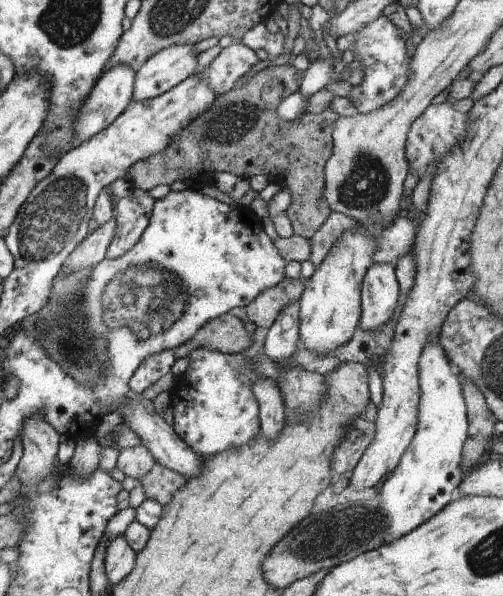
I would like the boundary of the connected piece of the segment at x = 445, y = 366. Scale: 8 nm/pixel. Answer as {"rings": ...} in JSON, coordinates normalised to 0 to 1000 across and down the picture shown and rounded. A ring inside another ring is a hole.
{"rings":[[[869,567],[849,576],[833,604],[831,649],[835,671],[831,678],[831,711],[815,748],[793,770],[783,785],[751,819],[751,839],[775,872],[775,899],[767,909],[793,903],[853,872],[869,862],[905,831],[905,822],[918,807],[918,748],[932,728],[932,706],[926,703],[924,671],[918,664],[922,641],[909,619],[903,617],[887,596],[885,586]]]}

